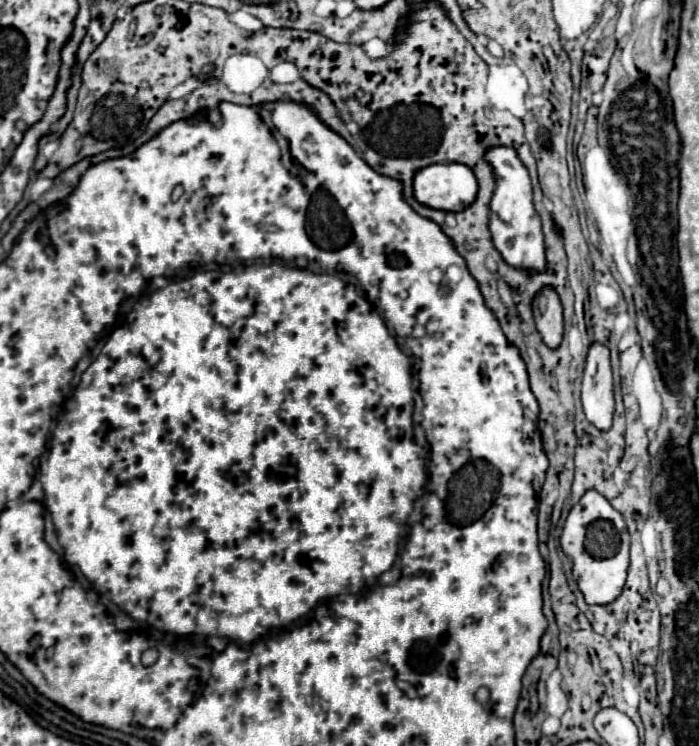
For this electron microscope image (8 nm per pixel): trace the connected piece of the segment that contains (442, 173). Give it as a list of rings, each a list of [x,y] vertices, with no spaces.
[[[431,164],[415,174],[415,198],[431,208],[461,212],[477,196],[477,178],[465,164]]]

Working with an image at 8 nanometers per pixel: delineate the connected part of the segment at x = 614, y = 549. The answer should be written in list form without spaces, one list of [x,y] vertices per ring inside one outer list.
[[[597,490],[585,496],[571,508],[563,532],[561,550],[573,560],[573,578],[587,604],[609,604],[625,586],[629,566],[629,534],[623,516]]]

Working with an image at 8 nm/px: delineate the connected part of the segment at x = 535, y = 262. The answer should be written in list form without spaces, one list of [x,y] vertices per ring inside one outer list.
[[[505,146],[489,148],[485,160],[493,166],[497,178],[497,188],[491,200],[491,220],[489,220],[495,248],[499,250],[503,260],[513,268],[521,268],[529,272],[545,272],[547,260],[545,260],[541,220],[533,208],[533,192],[531,192],[531,180],[527,168],[517,158],[515,150]]]

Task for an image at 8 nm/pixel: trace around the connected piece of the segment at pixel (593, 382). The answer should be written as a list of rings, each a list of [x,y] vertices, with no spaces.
[[[593,344],[589,350],[581,386],[581,402],[587,420],[597,430],[605,432],[611,428],[615,412],[613,378],[611,378],[609,348],[603,344]]]

